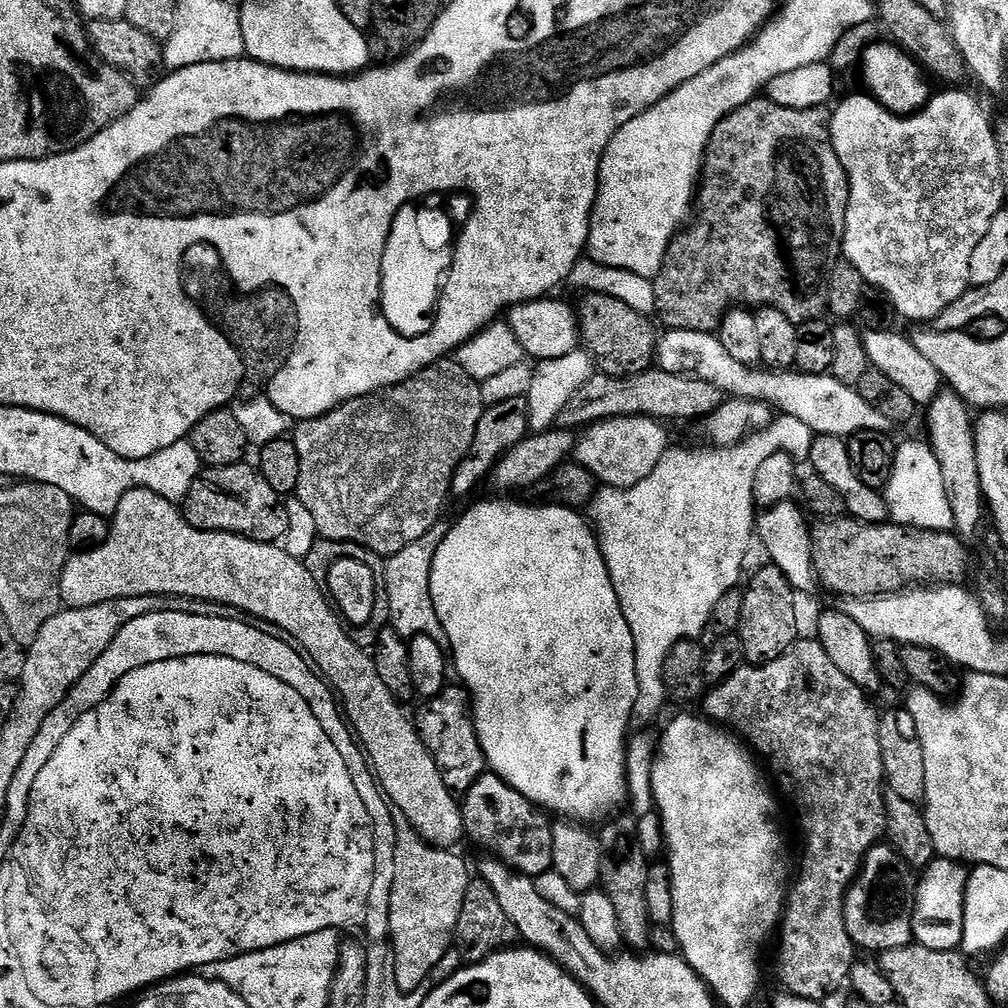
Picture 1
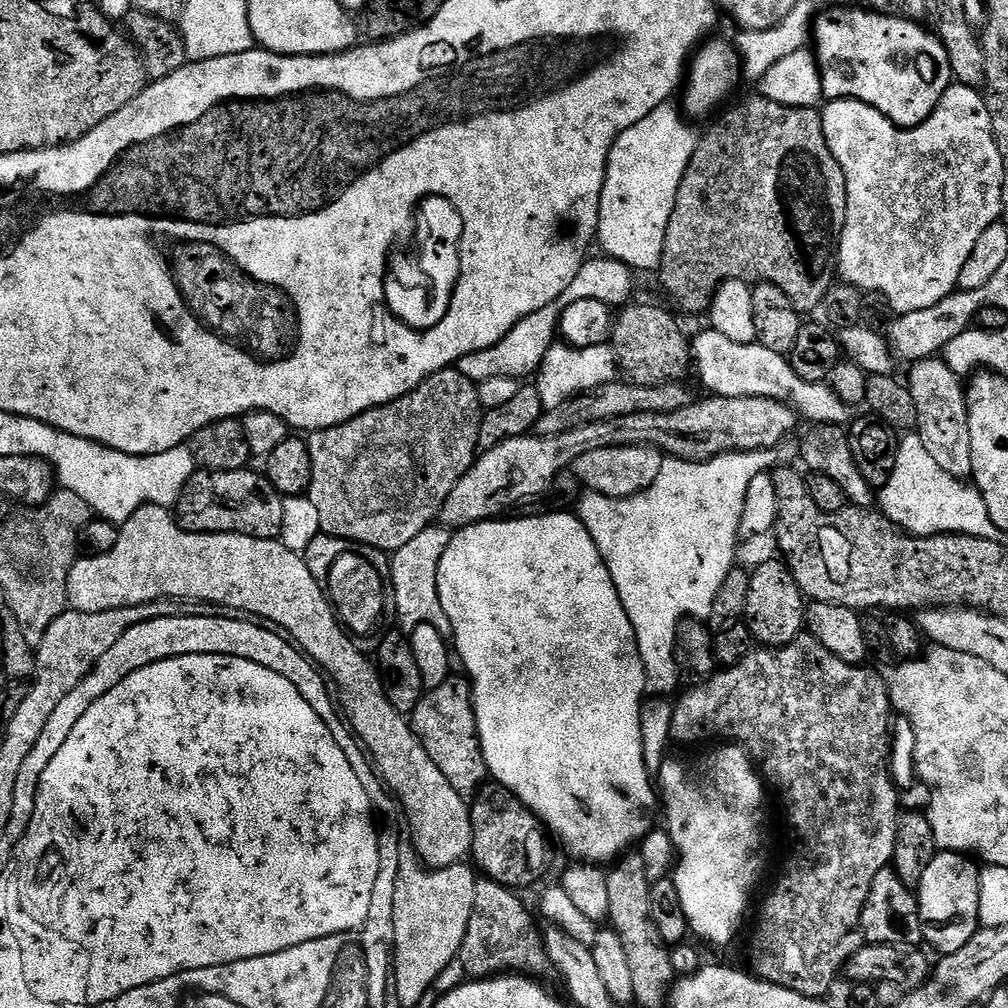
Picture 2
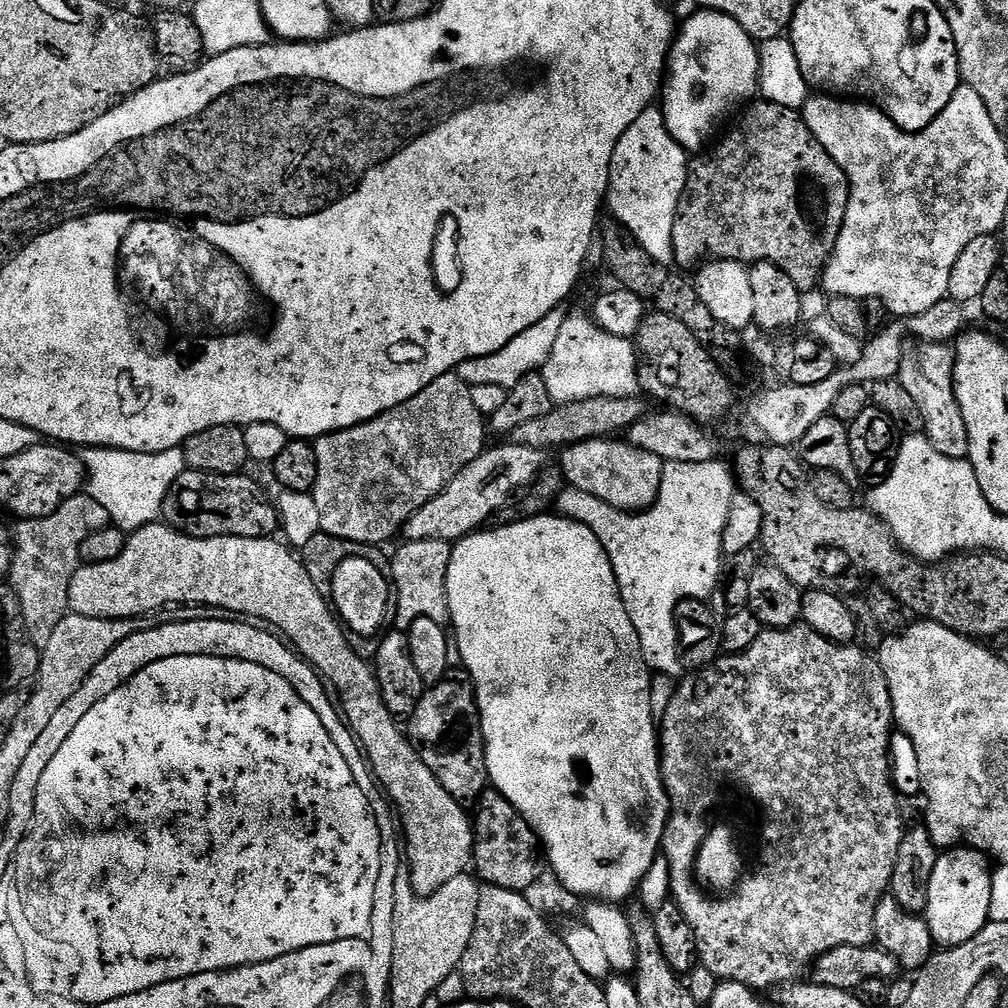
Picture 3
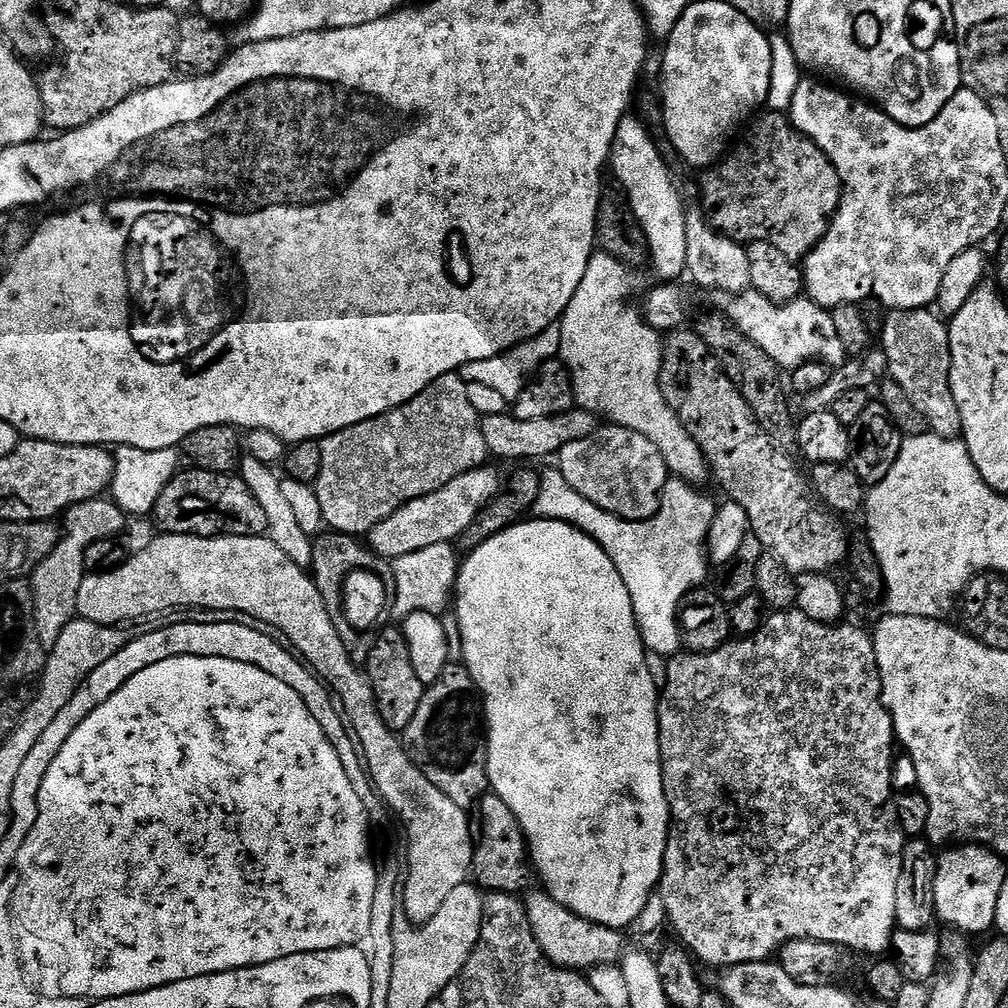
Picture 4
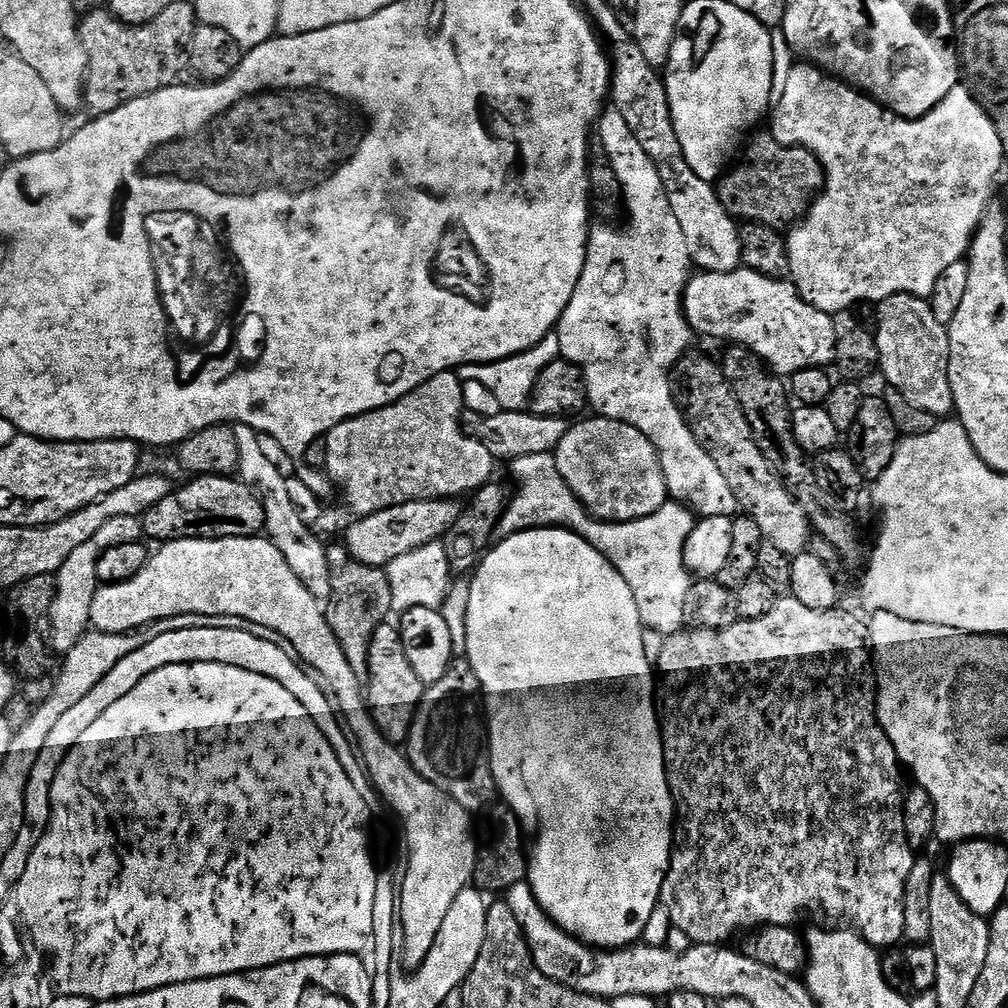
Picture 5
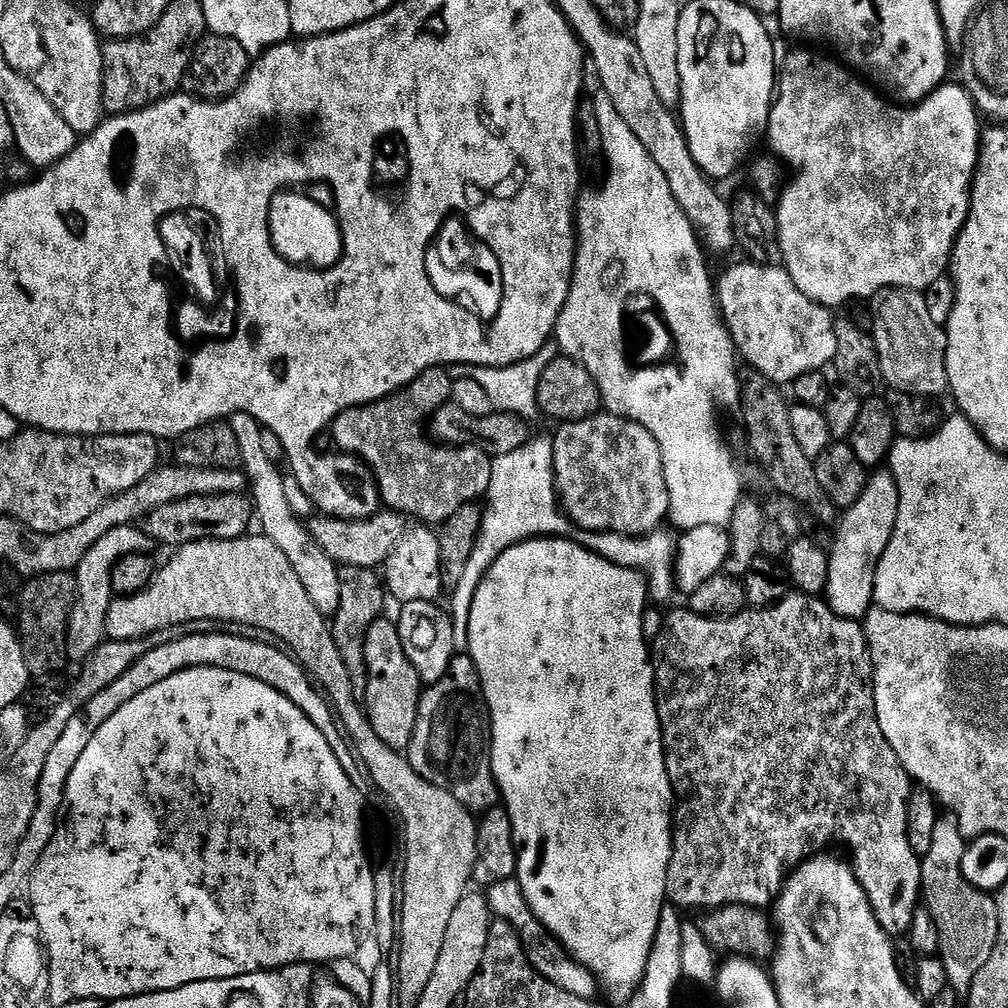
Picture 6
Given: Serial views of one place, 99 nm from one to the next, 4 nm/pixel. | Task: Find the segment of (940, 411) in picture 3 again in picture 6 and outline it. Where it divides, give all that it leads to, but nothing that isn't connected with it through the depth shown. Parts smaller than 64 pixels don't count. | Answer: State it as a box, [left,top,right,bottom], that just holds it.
[871,288,949,398]

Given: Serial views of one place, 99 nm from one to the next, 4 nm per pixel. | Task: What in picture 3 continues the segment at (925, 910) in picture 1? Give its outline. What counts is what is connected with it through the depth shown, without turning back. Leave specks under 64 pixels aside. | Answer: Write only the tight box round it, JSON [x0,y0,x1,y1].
[924,848,993,947]

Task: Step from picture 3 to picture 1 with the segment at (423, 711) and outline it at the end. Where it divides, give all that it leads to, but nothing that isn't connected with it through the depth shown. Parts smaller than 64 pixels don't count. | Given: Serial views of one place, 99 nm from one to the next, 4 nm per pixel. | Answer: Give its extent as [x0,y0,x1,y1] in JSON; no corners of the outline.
[414,687,486,794]

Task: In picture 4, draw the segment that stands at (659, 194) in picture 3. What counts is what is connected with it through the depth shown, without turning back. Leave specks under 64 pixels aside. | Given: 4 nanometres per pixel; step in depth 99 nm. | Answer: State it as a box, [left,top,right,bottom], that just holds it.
[610,115,686,282]

